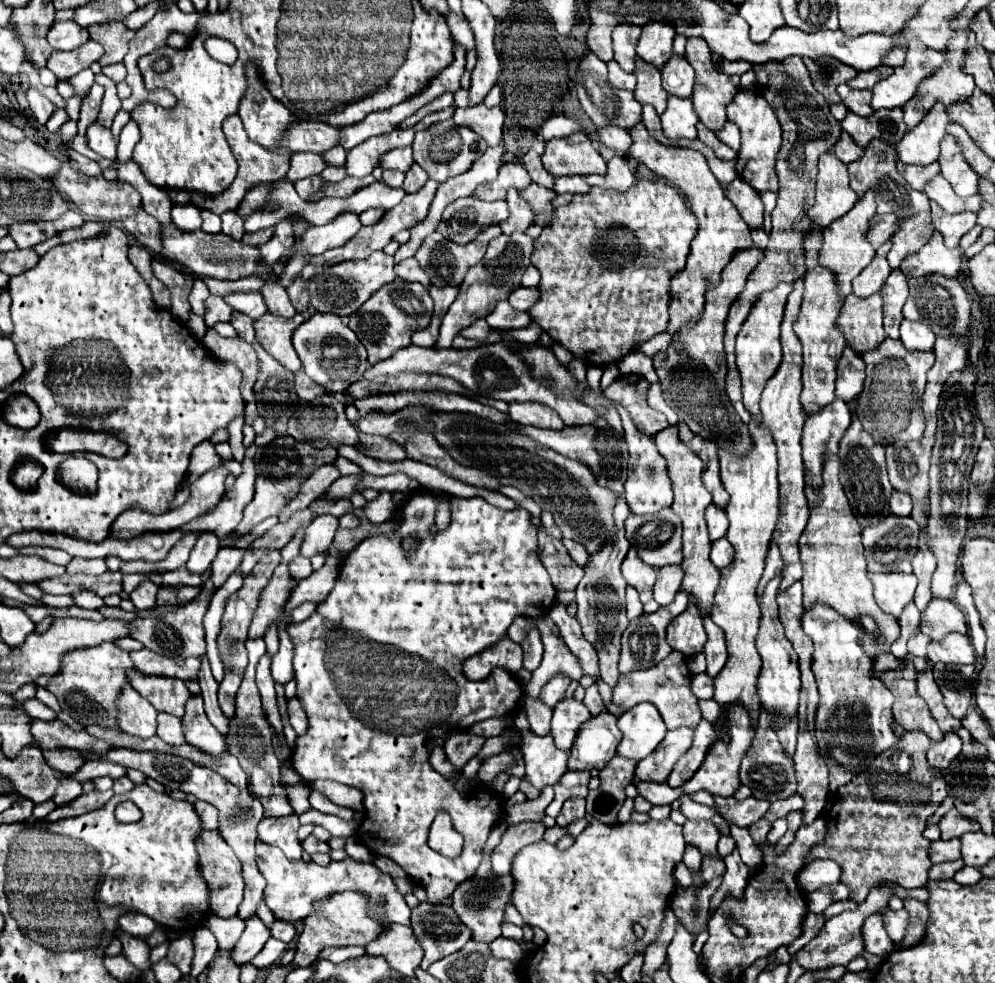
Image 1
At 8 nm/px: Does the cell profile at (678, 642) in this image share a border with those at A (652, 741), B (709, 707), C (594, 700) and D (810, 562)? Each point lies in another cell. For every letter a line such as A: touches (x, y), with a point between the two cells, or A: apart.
A: apart
B: apart
C: apart
D: apart

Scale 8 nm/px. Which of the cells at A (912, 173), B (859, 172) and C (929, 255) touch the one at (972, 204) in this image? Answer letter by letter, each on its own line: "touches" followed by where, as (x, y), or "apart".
A: touches (930, 181)
B: touches (926, 195)
C: apart

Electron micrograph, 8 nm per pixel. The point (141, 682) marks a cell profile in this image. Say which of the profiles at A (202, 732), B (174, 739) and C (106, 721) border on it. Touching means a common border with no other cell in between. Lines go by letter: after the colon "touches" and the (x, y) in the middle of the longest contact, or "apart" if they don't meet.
A: touches (185, 707)
B: touches (171, 714)
C: touches (128, 675)

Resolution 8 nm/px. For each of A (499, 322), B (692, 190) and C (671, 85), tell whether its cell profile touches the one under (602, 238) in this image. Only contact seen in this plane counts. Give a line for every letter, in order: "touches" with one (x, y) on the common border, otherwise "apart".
A: touches (529, 315)
B: touches (685, 259)
C: apart

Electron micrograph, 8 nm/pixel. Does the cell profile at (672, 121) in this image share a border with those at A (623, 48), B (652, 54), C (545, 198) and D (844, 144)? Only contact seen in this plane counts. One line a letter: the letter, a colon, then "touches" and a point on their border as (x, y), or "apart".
A: apart
B: apart
C: apart
D: apart

